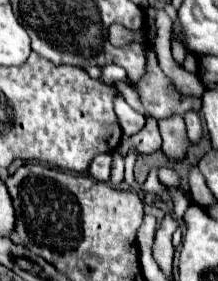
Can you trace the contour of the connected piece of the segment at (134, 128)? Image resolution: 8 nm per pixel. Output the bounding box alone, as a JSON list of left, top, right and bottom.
[115,100,145,136]

